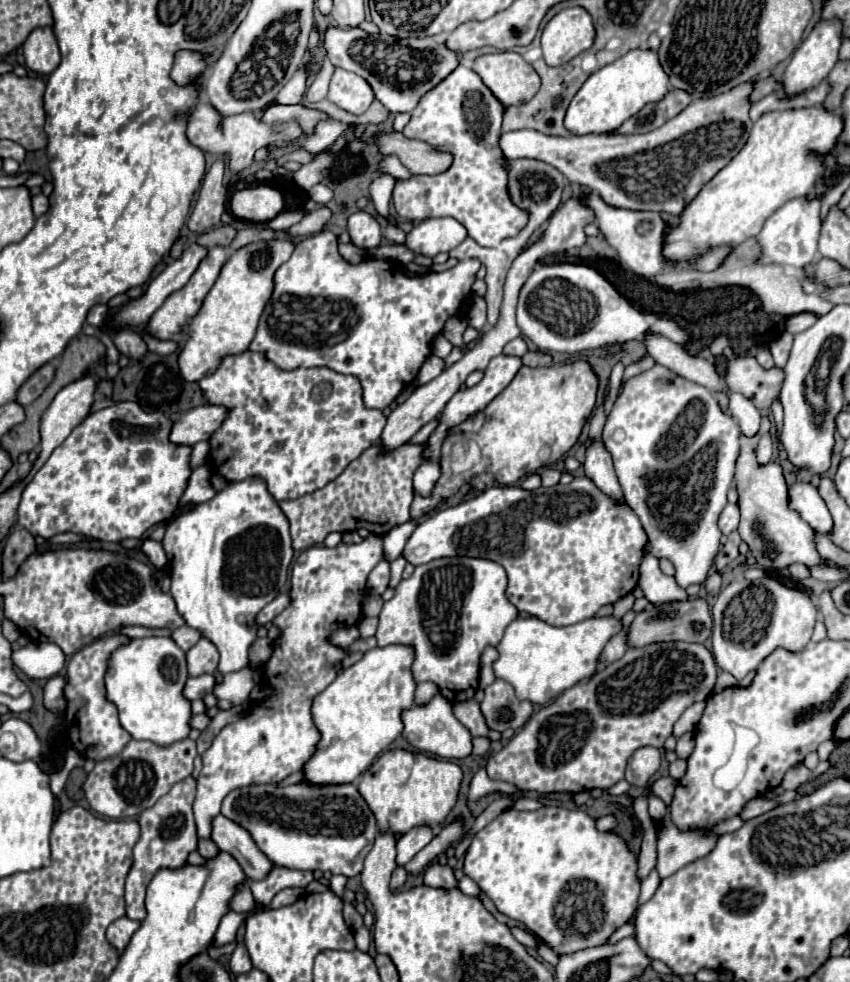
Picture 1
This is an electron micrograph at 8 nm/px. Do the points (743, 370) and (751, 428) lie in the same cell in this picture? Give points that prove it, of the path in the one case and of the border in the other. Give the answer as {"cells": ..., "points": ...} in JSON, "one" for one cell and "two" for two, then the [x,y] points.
{"cells":"two","points":[[730,392],[741,394],[743,395],[743,397],[750,399],[750,402],[753,402],[753,405],[758,410],[763,412]]}

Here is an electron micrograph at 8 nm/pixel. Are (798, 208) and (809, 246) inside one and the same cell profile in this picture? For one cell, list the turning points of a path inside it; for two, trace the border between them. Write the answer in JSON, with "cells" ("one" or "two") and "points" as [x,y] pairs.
{"cells":"one","points":[[807,240]]}

